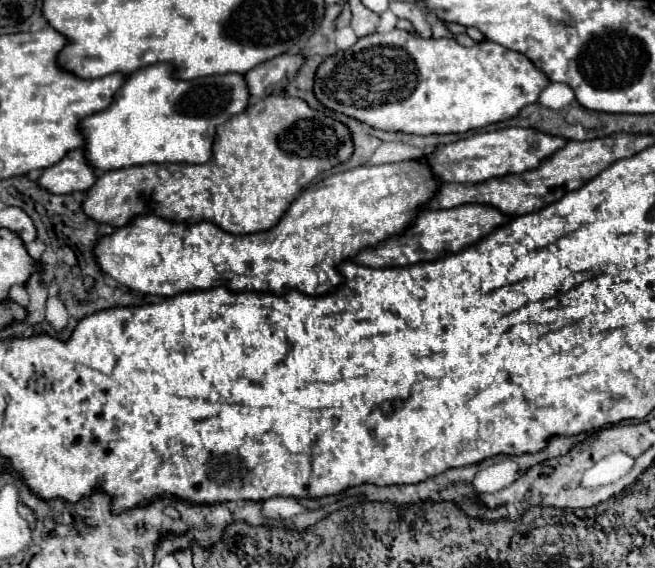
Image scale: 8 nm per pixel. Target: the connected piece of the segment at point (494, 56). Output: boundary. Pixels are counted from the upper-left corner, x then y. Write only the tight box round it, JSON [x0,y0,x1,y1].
[313,28,549,136]

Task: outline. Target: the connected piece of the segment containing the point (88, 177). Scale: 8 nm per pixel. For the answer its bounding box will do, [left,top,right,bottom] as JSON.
[37,150,95,194]

